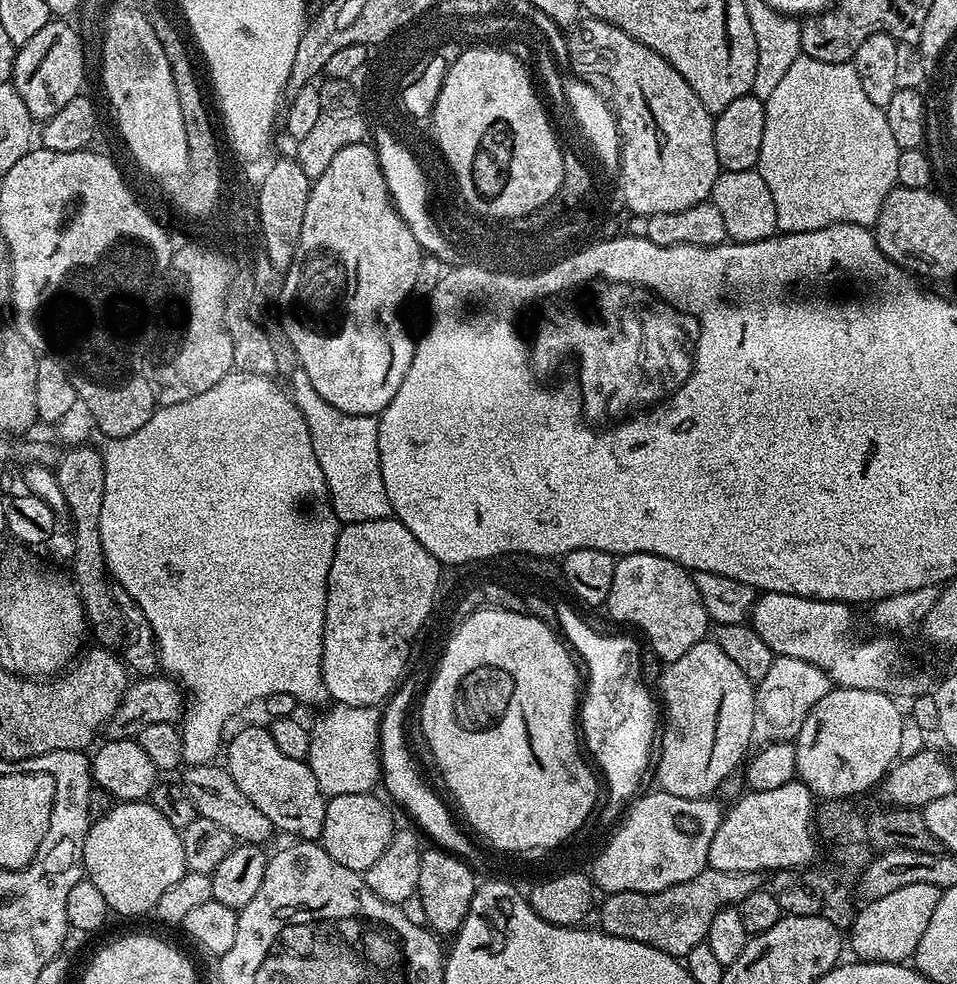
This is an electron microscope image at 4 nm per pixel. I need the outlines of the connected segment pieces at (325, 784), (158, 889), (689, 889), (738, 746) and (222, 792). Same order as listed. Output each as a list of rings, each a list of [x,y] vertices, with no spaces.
[[[333,703],[324,711],[328,710],[310,724],[310,750],[306,761],[309,770],[318,778],[325,797],[371,793],[375,789],[372,787],[381,783],[381,709]]]
[[[120,802],[102,818],[91,821],[84,843],[84,876],[98,886],[115,915],[151,913],[158,898],[185,871],[178,829],[150,802]]]
[[[707,867],[703,872],[698,873],[694,878],[690,878],[690,882],[682,882],[670,886],[666,890],[658,890],[657,892],[609,892],[603,897],[604,901],[599,901],[598,912],[600,908],[600,924],[599,931],[606,933],[608,936],[617,936],[618,938],[630,938],[634,942],[642,942],[646,946],[654,946],[658,950],[662,950],[666,954],[683,958],[690,954],[690,950],[694,950],[694,946],[705,943],[710,930],[710,922],[714,922],[714,914],[718,914],[723,908],[729,906],[738,906],[742,902],[742,898],[746,898],[746,894],[754,894],[759,888],[765,887],[765,877],[759,872],[727,872],[726,870],[714,870]]]
[[[711,638],[699,640],[697,644],[690,646],[690,650],[686,650],[686,654],[682,654],[682,658],[671,661],[671,663],[669,663],[665,668],[668,669],[665,670],[664,677],[660,680],[660,692],[664,695],[664,704],[662,700],[662,735],[658,740],[658,759],[654,764],[654,772],[656,768],[656,776],[660,779],[660,784],[658,784],[659,791],[669,792],[670,794],[678,794],[678,798],[690,798],[691,800],[711,797],[713,793],[721,787],[723,781],[728,777],[731,777],[733,773],[736,772],[734,771],[735,768],[738,767],[737,769],[739,769],[741,765],[745,763],[746,757],[749,755],[748,747],[753,747],[754,743],[751,738],[751,730],[753,729],[754,723],[756,692],[754,682],[750,678],[746,678],[746,674],[742,674],[741,668],[738,667],[738,665],[734,663],[734,661],[732,661],[721,648],[718,647],[715,640]]]
[[[210,763],[194,764],[183,769],[182,783],[190,802],[194,802],[196,814],[230,830],[230,834],[241,844],[267,845],[267,840],[274,835],[270,818],[266,818],[266,814],[262,814],[262,810],[258,810],[258,806],[254,806],[242,790],[238,790],[238,782],[230,778],[227,767],[216,767],[215,763]]]

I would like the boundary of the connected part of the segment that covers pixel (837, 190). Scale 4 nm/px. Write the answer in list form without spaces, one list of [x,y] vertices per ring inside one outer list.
[[[803,54],[800,55],[794,62],[794,66],[790,66],[790,70],[786,70],[782,82],[778,82],[774,94],[770,94],[764,109],[766,110],[766,130],[762,130],[762,150],[758,154],[756,168],[762,182],[766,182],[766,187],[770,189],[770,195],[774,198],[774,210],[778,210],[779,231],[787,234],[790,232],[813,232],[835,224],[857,224],[862,228],[875,225],[878,214],[882,210],[882,202],[888,197],[890,190],[897,187],[900,147],[898,142],[894,142],[894,133],[890,131],[890,122],[886,122],[884,109],[874,106],[874,102],[870,102],[870,98],[866,98],[852,63],[831,64],[830,62],[818,62]]]

